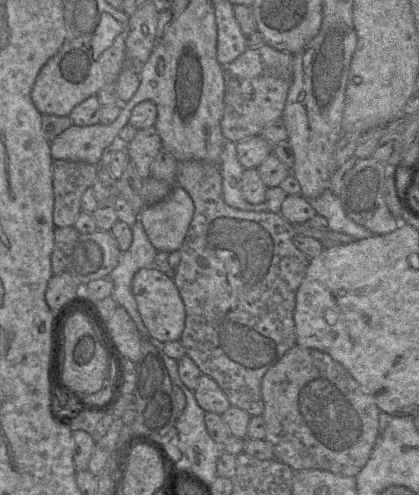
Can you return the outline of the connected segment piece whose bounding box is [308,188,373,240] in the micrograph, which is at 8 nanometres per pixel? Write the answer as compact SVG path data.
M329 188L325 189L317 198L308 201L317 214L327 219L330 230L346 233L354 240L373 235L368 229L347 217L339 196L335 195Z

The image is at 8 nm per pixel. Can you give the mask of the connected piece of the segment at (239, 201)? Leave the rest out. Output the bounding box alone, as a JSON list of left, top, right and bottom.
[219,141,270,211]

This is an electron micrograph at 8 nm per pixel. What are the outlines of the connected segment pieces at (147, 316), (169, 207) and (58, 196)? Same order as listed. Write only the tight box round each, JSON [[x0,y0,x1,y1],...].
[[132,267,185,343],[139,185,194,252],[53,160,98,227]]

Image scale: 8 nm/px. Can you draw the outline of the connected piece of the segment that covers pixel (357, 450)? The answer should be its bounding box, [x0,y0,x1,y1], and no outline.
[261,344,381,477]

